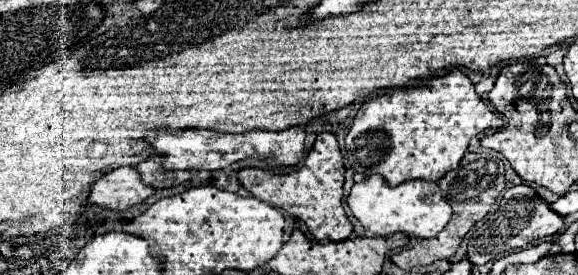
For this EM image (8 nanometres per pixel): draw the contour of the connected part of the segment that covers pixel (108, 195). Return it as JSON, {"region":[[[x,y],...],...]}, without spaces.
{"region":[[[119,167],[101,177],[91,187],[89,201],[105,209],[125,211],[133,205],[143,203],[153,193],[155,189],[141,181],[137,167]]]}

